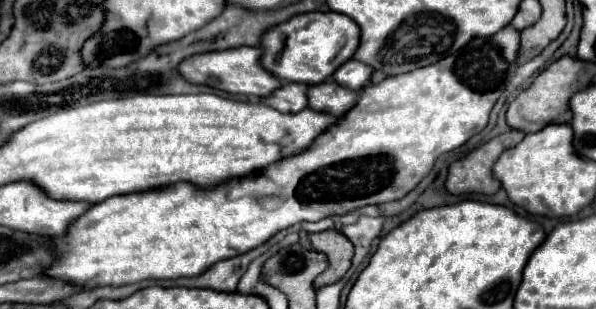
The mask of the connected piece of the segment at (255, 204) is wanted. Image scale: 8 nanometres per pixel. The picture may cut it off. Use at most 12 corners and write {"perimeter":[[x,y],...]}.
{"perimeter":[[519,31],[369,83],[307,153],[95,203],[43,275],[195,277],[403,199],[519,69]]}

